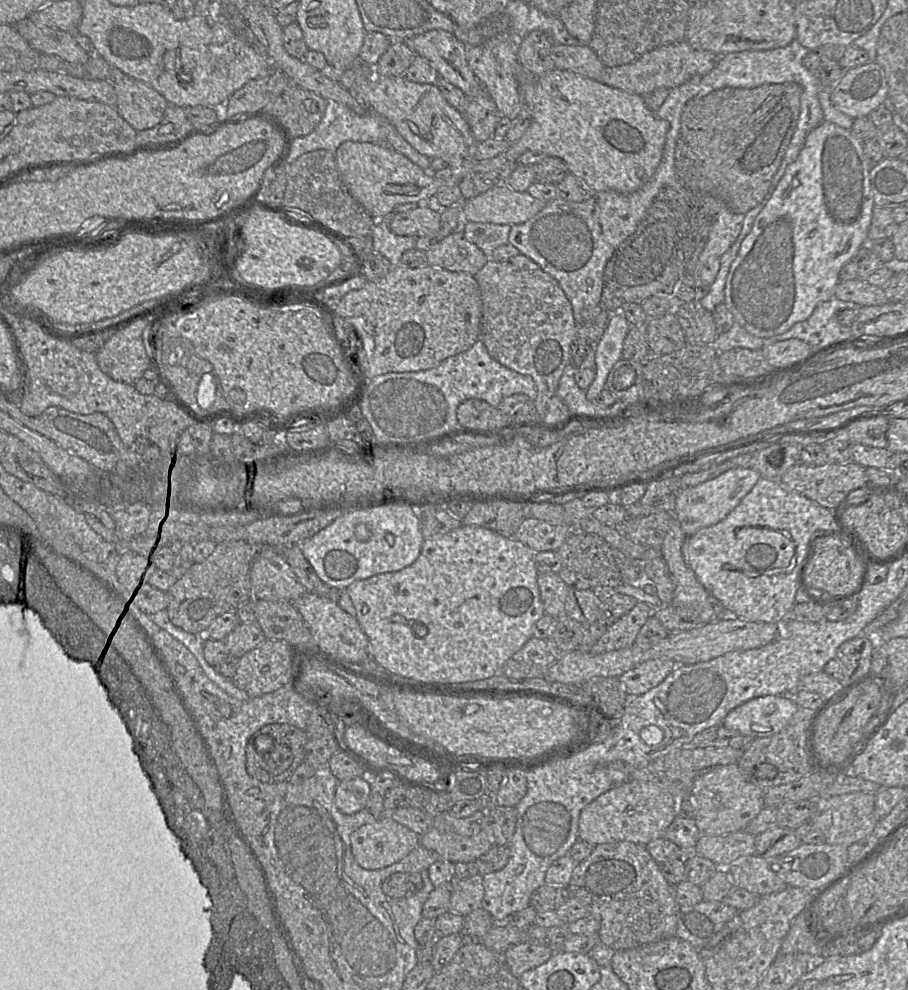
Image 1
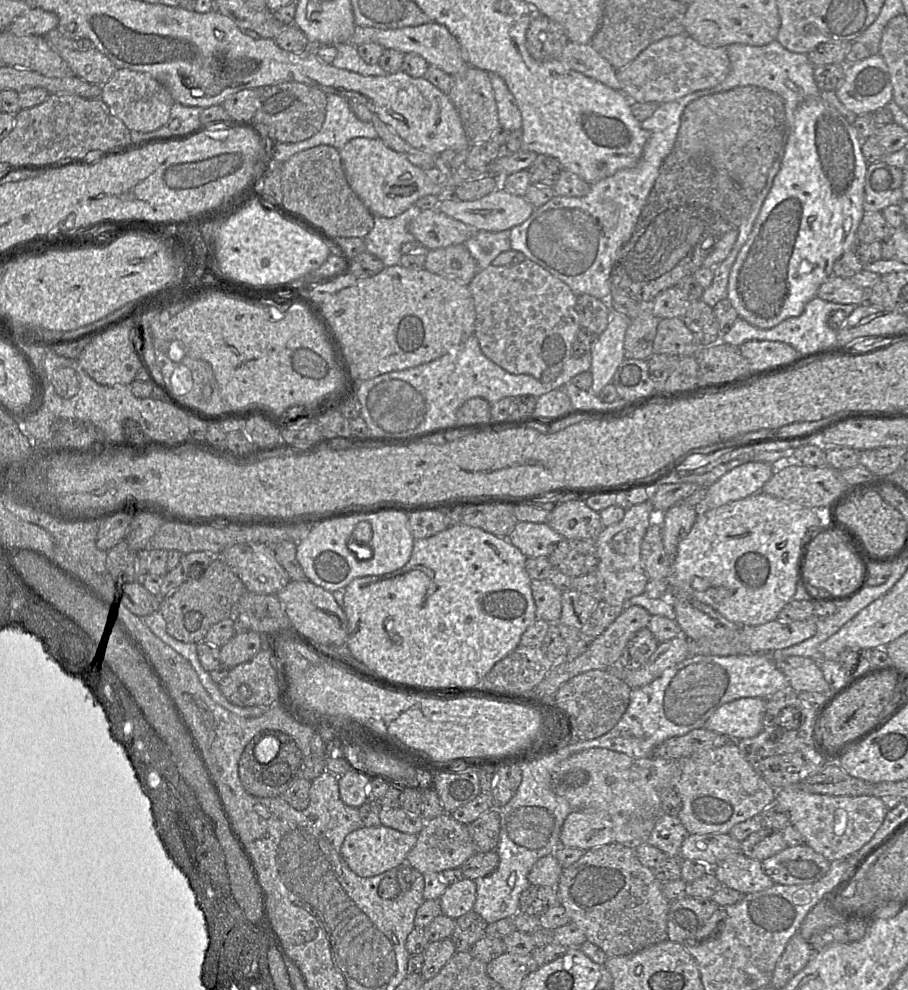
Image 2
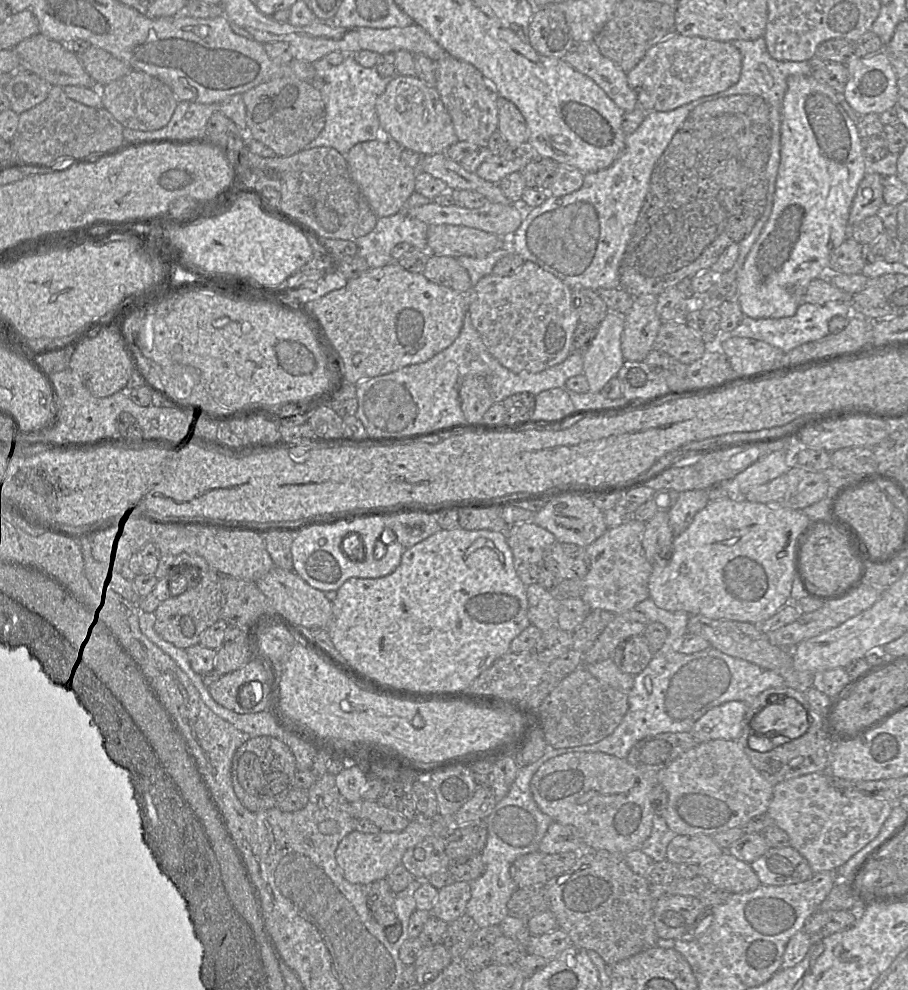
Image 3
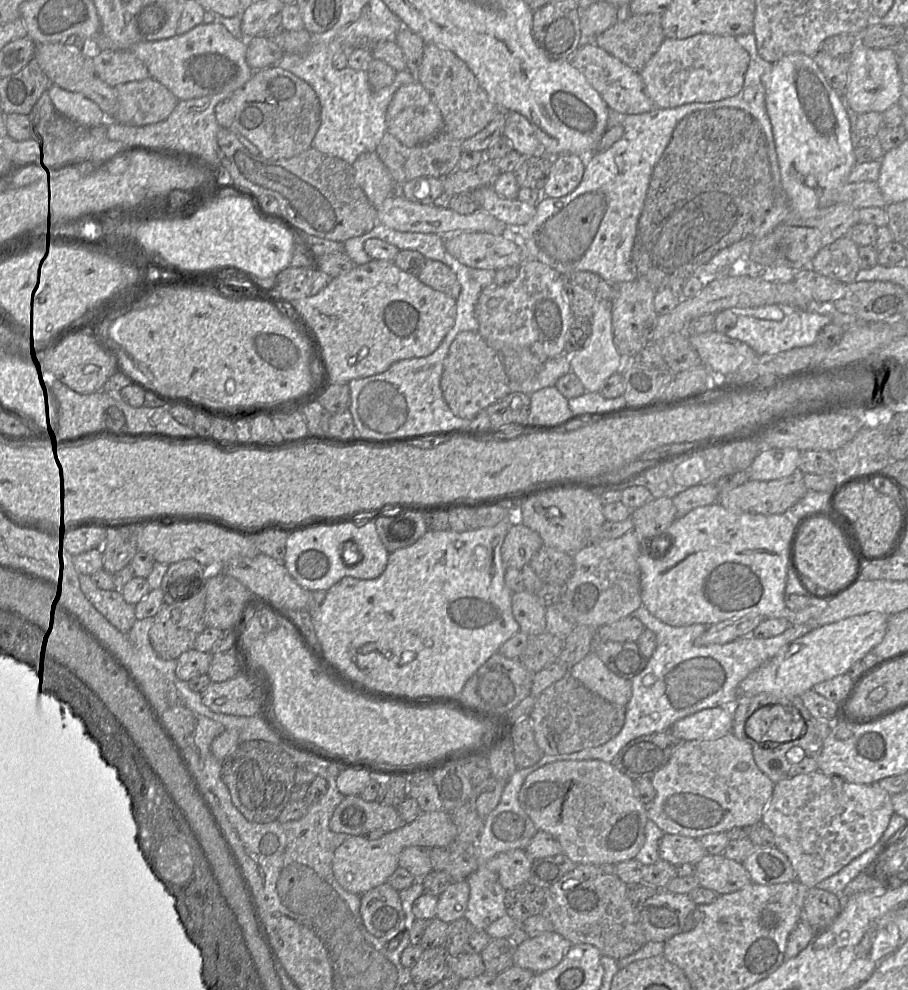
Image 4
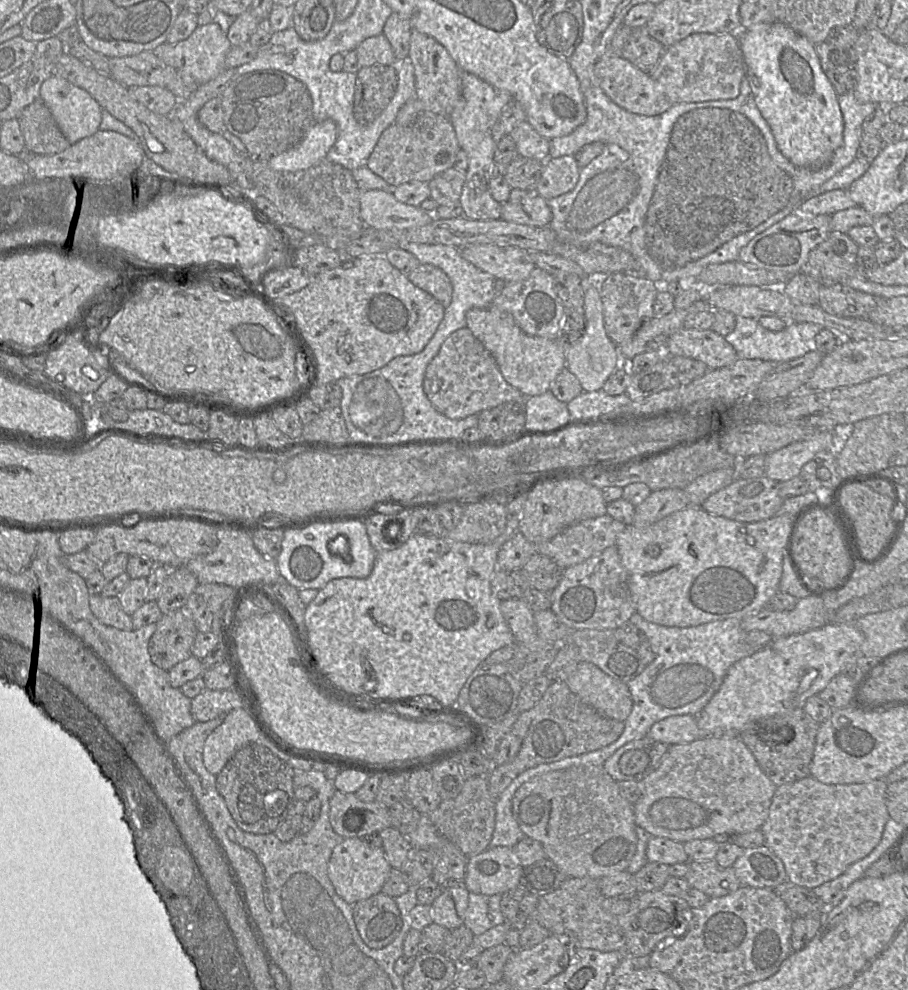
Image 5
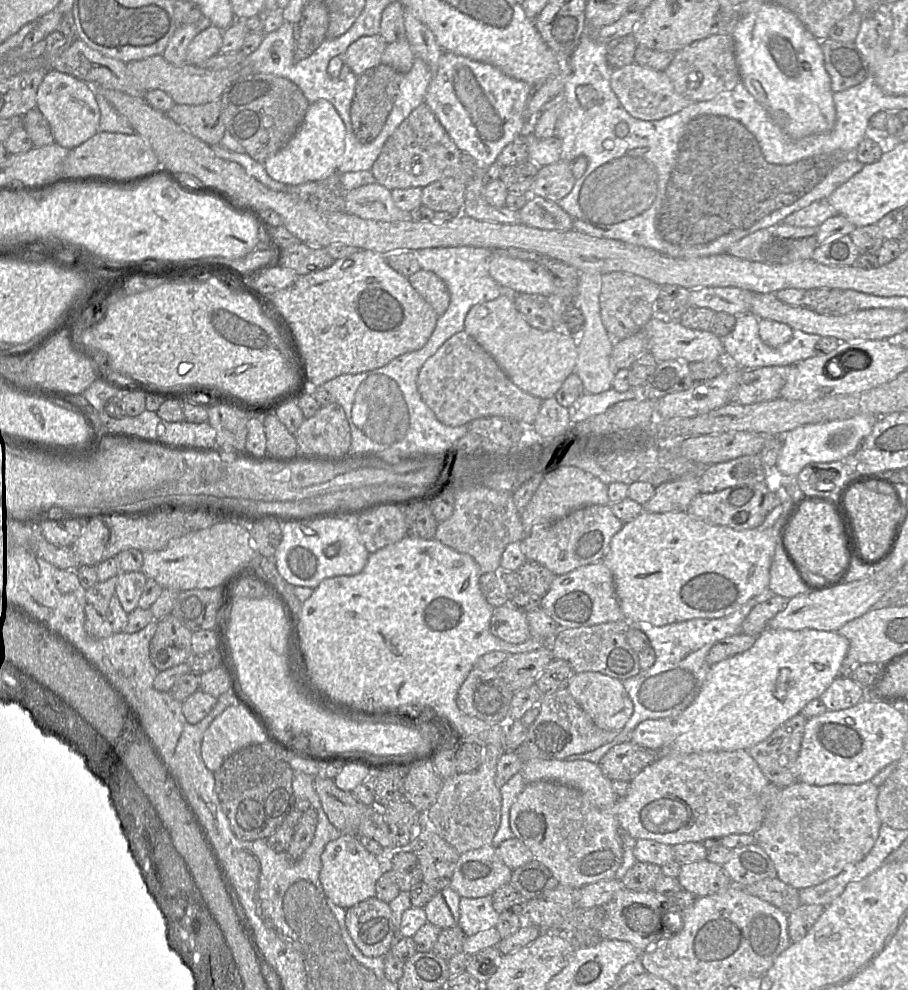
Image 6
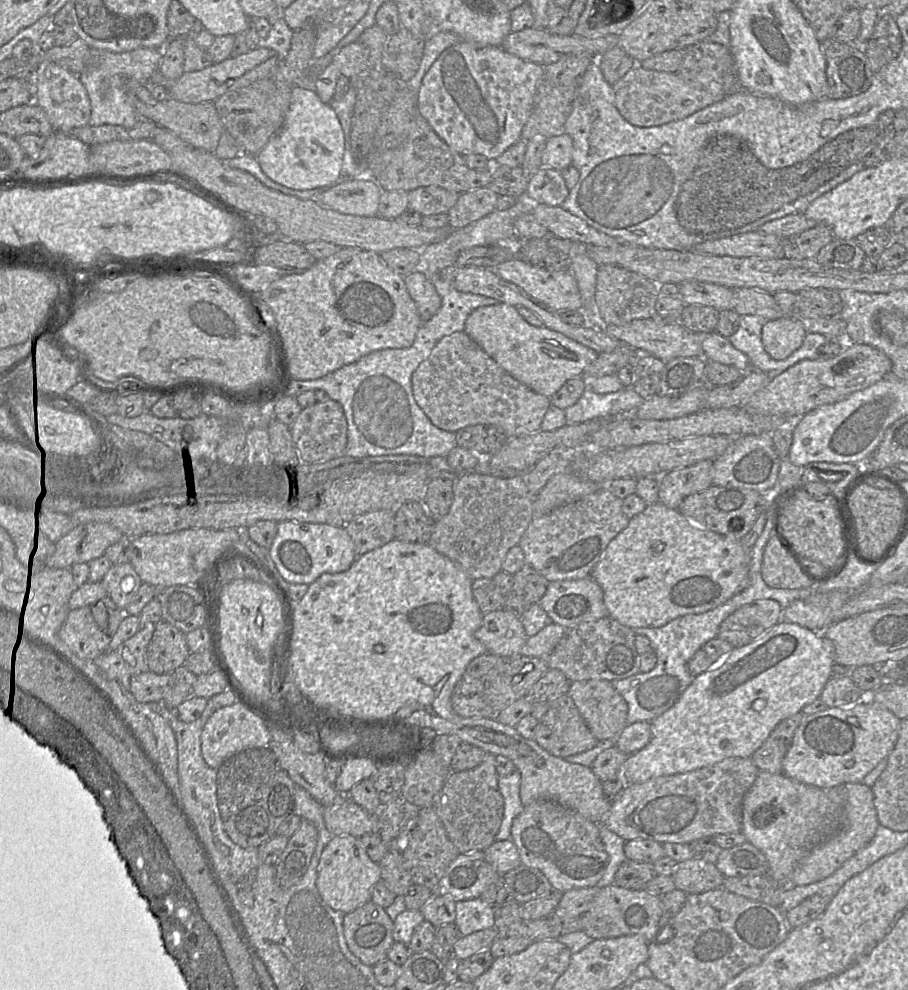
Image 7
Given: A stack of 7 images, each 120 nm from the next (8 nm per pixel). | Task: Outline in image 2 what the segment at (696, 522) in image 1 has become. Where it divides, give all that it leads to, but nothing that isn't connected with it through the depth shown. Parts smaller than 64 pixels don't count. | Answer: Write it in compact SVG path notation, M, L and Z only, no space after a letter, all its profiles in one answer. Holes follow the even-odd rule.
M758 461L739 465L707 488L705 498L695 505L696 517L704 510L721 506L759 492L773 474L773 465Z

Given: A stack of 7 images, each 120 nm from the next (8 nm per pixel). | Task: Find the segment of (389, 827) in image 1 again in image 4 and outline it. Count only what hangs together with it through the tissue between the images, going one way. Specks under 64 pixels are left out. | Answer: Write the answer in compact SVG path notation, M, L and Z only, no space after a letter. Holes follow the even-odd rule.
M444 810L422 812L414 821L386 832L377 840L368 840L363 836L349 836L335 850L332 860L333 874L344 890L362 895L388 881L391 874L399 867L399 856L405 848L410 846L446 847L452 844L456 837L457 827L450 813Z

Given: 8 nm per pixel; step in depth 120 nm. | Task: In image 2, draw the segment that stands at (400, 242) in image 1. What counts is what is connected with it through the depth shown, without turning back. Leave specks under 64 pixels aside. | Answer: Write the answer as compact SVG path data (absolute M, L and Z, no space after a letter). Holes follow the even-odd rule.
M414 204L395 217L374 217L374 226L364 237L366 251L376 255L385 267L399 264L402 245L415 240L408 224L421 211Z

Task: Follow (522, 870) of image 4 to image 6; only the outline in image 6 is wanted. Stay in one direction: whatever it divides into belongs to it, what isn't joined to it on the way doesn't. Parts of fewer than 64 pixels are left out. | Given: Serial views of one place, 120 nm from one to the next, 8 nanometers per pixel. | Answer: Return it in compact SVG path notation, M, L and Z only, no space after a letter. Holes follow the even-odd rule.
M486 845L460 854L449 888L456 891L461 898L491 896L499 887L509 884L511 874L512 869L503 863L496 847Z

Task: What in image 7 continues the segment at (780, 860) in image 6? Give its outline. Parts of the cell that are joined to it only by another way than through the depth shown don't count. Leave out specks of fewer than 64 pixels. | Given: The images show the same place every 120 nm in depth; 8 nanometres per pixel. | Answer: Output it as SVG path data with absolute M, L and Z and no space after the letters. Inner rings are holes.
M845 783L826 790L829 799L844 810L844 825L840 831L824 843L812 849L793 869L787 879L789 886L804 886L832 875L841 865L865 847L874 837L880 825L872 788L863 783Z

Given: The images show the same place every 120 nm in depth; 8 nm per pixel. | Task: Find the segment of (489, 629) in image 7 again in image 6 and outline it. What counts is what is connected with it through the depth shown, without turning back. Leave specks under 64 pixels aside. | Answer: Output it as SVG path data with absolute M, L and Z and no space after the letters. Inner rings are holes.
M509 603L494 607L490 631L493 635L512 644L525 642L532 636L526 613L517 610Z

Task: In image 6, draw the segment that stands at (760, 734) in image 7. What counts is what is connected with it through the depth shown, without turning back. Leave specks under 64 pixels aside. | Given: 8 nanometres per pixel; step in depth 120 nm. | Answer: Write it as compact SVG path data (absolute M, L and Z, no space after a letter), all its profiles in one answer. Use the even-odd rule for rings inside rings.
M765 628L757 637L754 644L748 650L726 658L712 666L707 674L704 686L694 702L687 707L679 716L674 719L675 724L675 739L668 745L668 749L660 749L660 755L663 753L704 753L704 752L719 752L719 751L737 751L740 749L749 750L756 744L768 738L781 724L788 721L792 717L800 714L801 710L807 703L814 699L818 699L838 677L838 671L846 659L849 649L849 641L846 637L839 634L837 631L822 631L816 629L773 629Z

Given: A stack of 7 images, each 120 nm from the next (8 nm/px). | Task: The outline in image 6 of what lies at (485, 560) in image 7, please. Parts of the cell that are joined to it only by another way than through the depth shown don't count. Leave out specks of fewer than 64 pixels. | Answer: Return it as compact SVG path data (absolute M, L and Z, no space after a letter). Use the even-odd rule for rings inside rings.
M485 486L455 491L452 515L438 523L434 539L444 545L470 555L482 573L499 572L502 553L506 546L521 541L525 536L520 511L513 500L513 492Z

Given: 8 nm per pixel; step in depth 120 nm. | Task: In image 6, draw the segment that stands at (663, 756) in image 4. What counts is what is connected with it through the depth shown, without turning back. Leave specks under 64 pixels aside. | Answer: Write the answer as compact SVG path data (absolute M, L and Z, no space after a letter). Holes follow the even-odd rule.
M630 740L612 747L600 759L598 765L611 781L630 782L659 756L659 750L643 747Z

